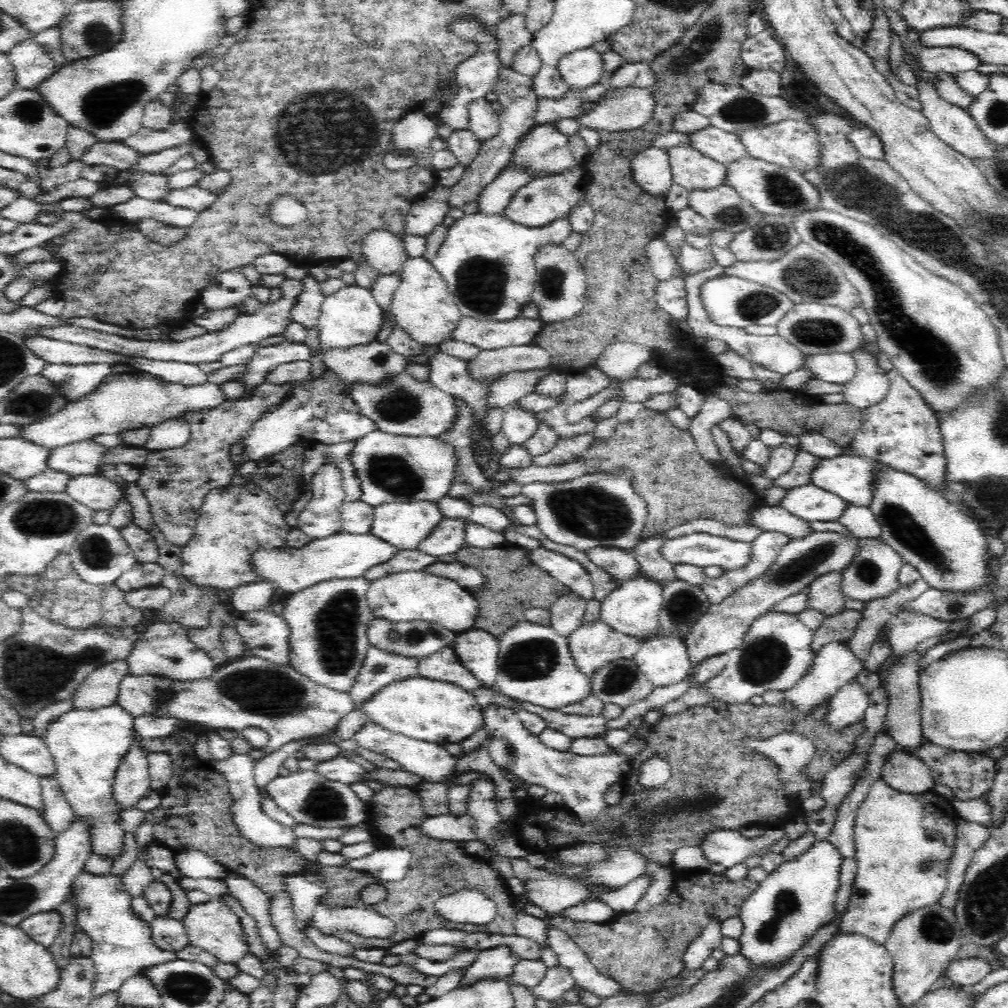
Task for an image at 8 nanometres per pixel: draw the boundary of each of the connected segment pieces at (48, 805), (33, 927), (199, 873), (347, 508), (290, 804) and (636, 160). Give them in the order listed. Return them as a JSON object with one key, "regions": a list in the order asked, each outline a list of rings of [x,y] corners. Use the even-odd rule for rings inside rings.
{"regions":[[[[55,774],[41,777],[41,785],[44,804],[42,816],[50,823],[52,830],[58,834],[72,825],[76,818],[72,813],[72,807],[64,798]]],[[[57,910],[42,912],[42,914],[32,914],[30,918],[22,920],[19,927],[26,931],[34,941],[50,947],[56,942],[62,926],[62,917]]],[[[196,849],[175,852],[174,859],[179,872],[190,878],[223,879],[230,872],[222,863]]],[[[361,499],[354,502],[344,501],[339,506],[342,532],[348,534],[368,534],[373,523],[374,507],[362,502]]],[[[300,769],[288,776],[279,775],[268,784],[266,790],[275,804],[287,812],[296,824],[318,828],[350,828],[371,820],[371,806],[358,798],[350,784],[332,780],[318,769]]],[[[650,147],[634,155],[631,162],[634,181],[649,194],[668,193],[673,183],[667,148]]]]}

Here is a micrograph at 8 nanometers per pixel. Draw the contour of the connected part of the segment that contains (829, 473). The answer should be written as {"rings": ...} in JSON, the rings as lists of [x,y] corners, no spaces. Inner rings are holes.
{"rings":[[[842,454],[836,458],[821,458],[812,474],[812,483],[837,494],[856,506],[869,507],[874,502],[882,463],[867,458]]]}

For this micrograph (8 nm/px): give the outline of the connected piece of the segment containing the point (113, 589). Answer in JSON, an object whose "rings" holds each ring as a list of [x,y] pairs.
{"rings":[[[60,554],[48,566],[44,574],[37,577],[27,575],[10,576],[4,582],[16,592],[27,595],[27,605],[42,616],[73,629],[93,626],[138,626],[145,618],[145,610],[126,601],[126,591],[114,585],[96,586],[84,582],[73,569],[70,555]]]}

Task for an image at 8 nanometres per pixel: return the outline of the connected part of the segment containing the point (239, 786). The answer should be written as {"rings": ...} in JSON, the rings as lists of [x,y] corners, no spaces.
{"rings":[[[232,754],[226,760],[210,760],[212,767],[216,771],[222,773],[226,777],[228,788],[232,797],[234,797],[234,805],[232,811],[235,815],[235,822],[240,831],[244,833],[256,845],[266,846],[289,846],[292,847],[296,838],[293,827],[281,826],[278,822],[271,820],[261,808],[261,796],[258,785],[256,785],[255,774],[253,771],[255,760],[249,754]]]}

